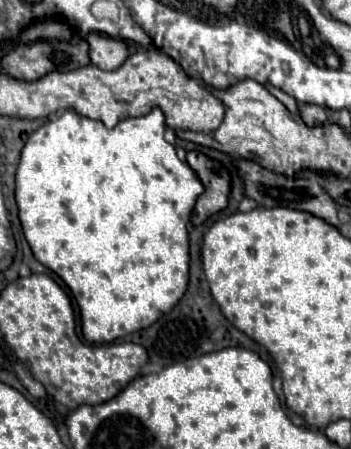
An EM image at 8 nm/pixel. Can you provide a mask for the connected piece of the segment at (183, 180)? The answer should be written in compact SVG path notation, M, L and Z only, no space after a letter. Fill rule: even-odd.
M154 108L150 114L140 116L140 118L124 118L114 128L106 128L98 120L90 120L86 116L80 116L74 110L66 110L60 116L56 116L54 120L40 126L36 132L32 132L20 154L20 164L16 170L16 202L18 202L18 216L20 216L20 222L24 228L24 236L34 252L34 258L40 260L46 268L54 270L72 290L72 294L80 306L80 314L82 314L82 334L88 342L106 344L106 342L114 342L116 338L122 338L126 334L132 334L136 330L148 328L162 314L170 312L180 302L180 298L184 296L184 292L188 288L190 248L188 248L186 224L190 220L190 212L194 210L198 196L204 192L204 186L200 184L200 180L192 172L192 168L188 168L188 164L176 156L174 146L164 140L164 130L166 130L166 124L164 124L164 114L160 108ZM74 212L88 212L86 220L76 220Z

